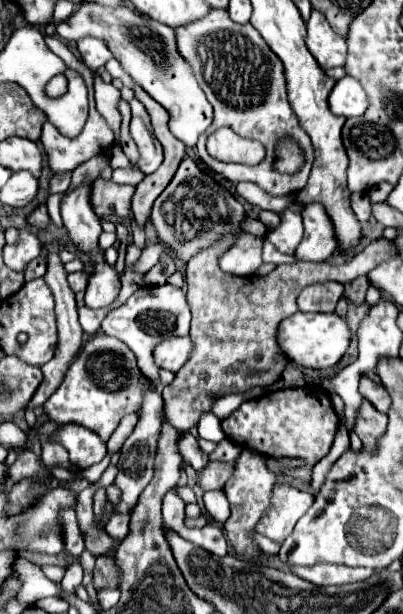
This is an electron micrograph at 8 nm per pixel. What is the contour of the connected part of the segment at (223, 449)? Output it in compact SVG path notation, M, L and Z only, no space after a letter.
M225 438L223 442L217 444L217 450L209 454L209 460L211 460L211 462L217 462L217 460L229 462L229 460L235 460L239 454L241 454L241 448L235 446L235 444L231 444L231 440Z

